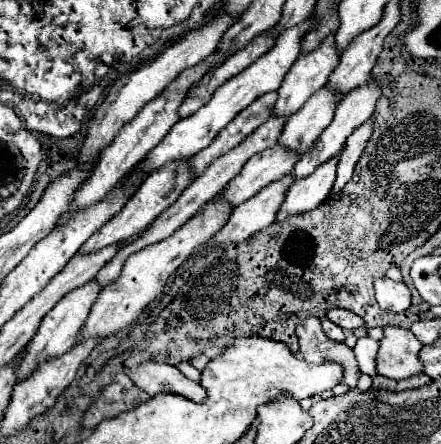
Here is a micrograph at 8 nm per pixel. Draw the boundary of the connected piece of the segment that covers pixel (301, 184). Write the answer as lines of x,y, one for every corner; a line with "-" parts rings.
338,157
328,159
312,175
296,179
288,189
284,205
280,207
276,219
282,221
286,217
300,215
320,205
332,191
332,185
336,181
336,165
338,165

